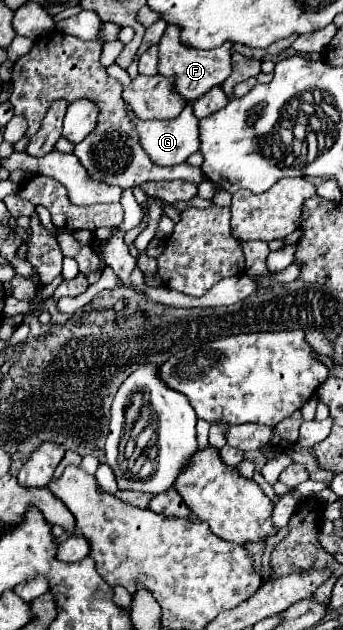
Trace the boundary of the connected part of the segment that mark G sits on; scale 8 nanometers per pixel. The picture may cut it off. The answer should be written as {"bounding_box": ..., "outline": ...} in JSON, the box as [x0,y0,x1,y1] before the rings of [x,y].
{"bounding_box":[125,103,199,165],"outline":[[[125,103],[125,106],[129,119],[135,123],[135,129],[139,133],[141,147],[145,149],[145,153],[151,157],[153,163],[157,163],[157,165],[179,165],[179,163],[185,163],[185,159],[191,153],[199,151],[199,131],[197,131],[199,119],[193,115],[191,105],[187,105],[179,117],[169,119],[169,121],[143,121],[143,119],[135,117],[128,103]]]}

